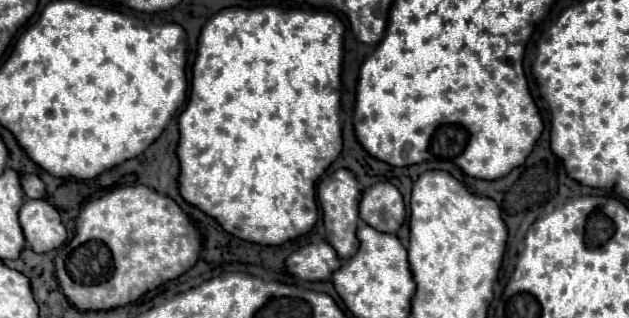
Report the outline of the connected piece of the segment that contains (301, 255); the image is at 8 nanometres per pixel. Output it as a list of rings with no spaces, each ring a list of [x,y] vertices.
[[[330,242],[308,244],[286,260],[288,270],[302,280],[328,280],[340,268],[340,258]]]

